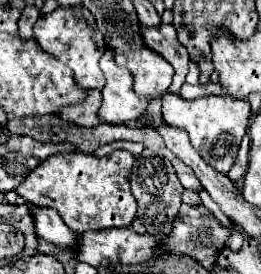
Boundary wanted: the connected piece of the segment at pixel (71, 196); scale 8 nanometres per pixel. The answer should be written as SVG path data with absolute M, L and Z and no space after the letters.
M116 150L110 156L96 158L92 154L54 154L34 168L16 190L26 204L40 208L54 208L60 218L74 232L126 228L136 218L138 204L130 194L128 176L134 164L134 156L126 150Z

